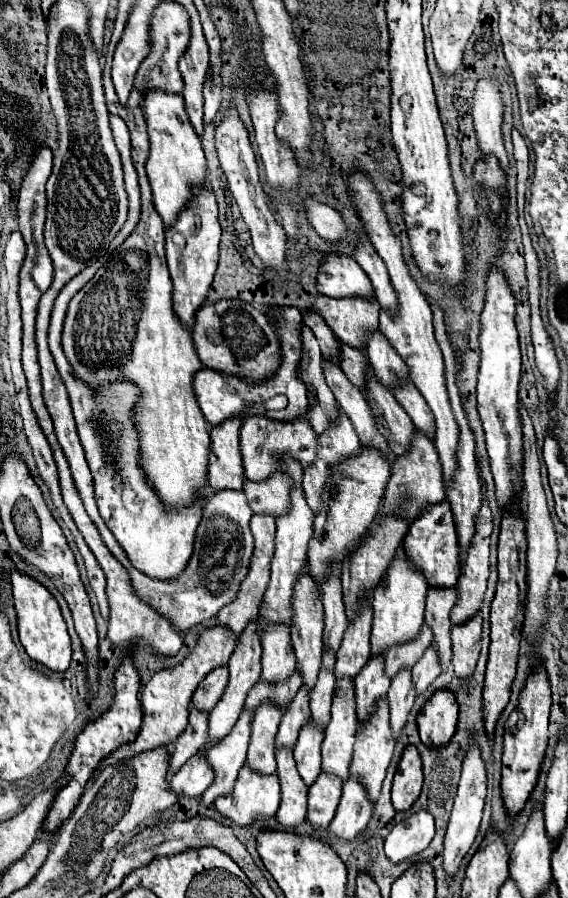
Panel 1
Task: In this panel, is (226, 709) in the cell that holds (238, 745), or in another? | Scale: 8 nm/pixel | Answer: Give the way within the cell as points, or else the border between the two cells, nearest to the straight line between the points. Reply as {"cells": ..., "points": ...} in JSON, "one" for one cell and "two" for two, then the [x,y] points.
{"cells":"two","points":[[211,746],[217,744],[218,741],[221,741],[222,737],[230,733],[245,708]]}

